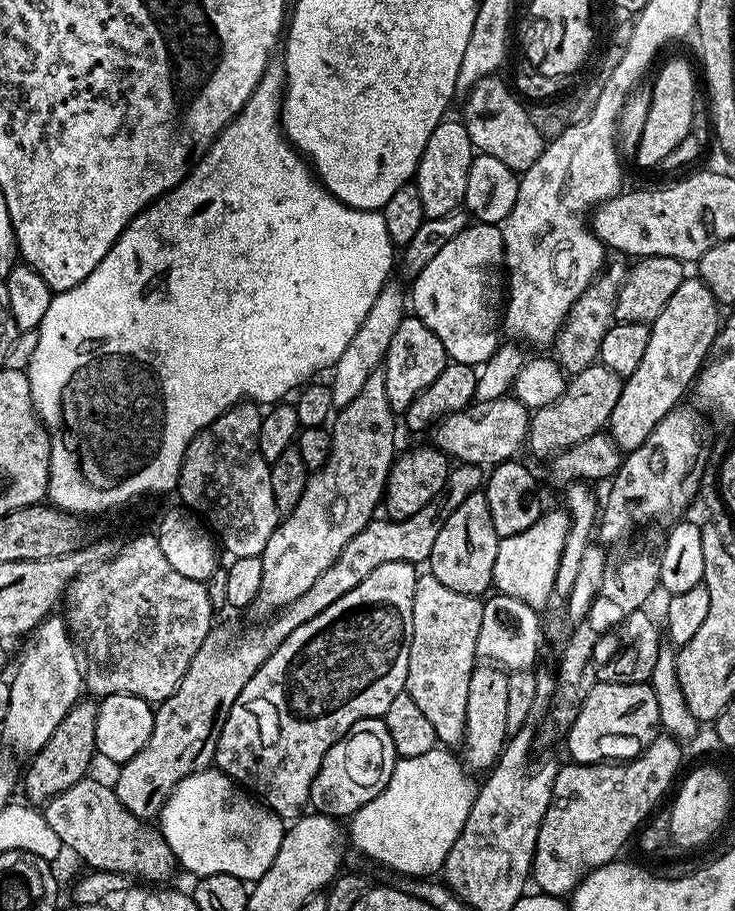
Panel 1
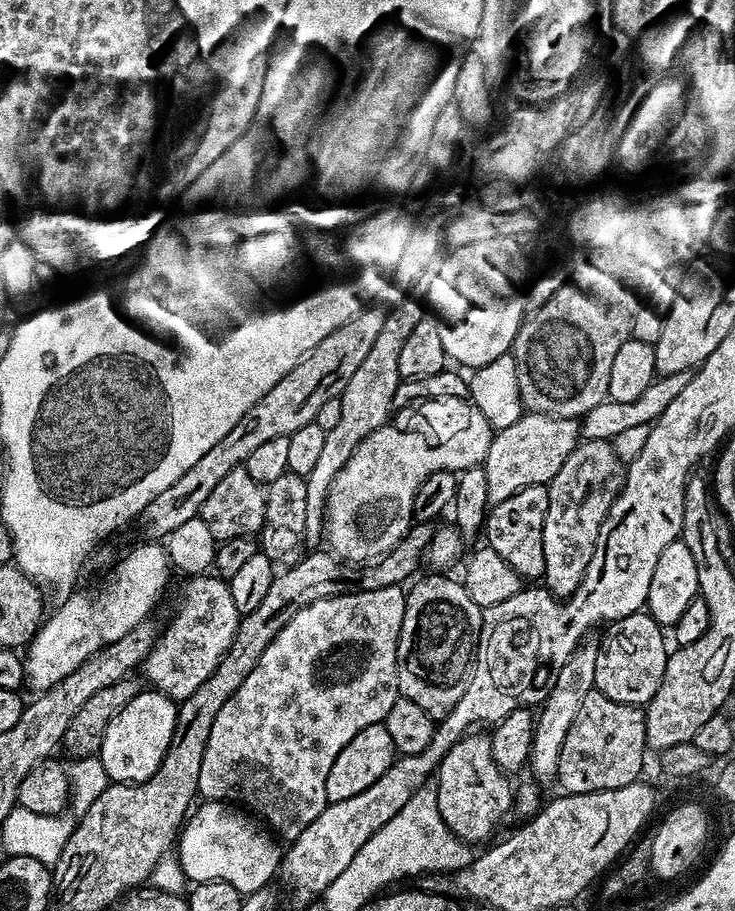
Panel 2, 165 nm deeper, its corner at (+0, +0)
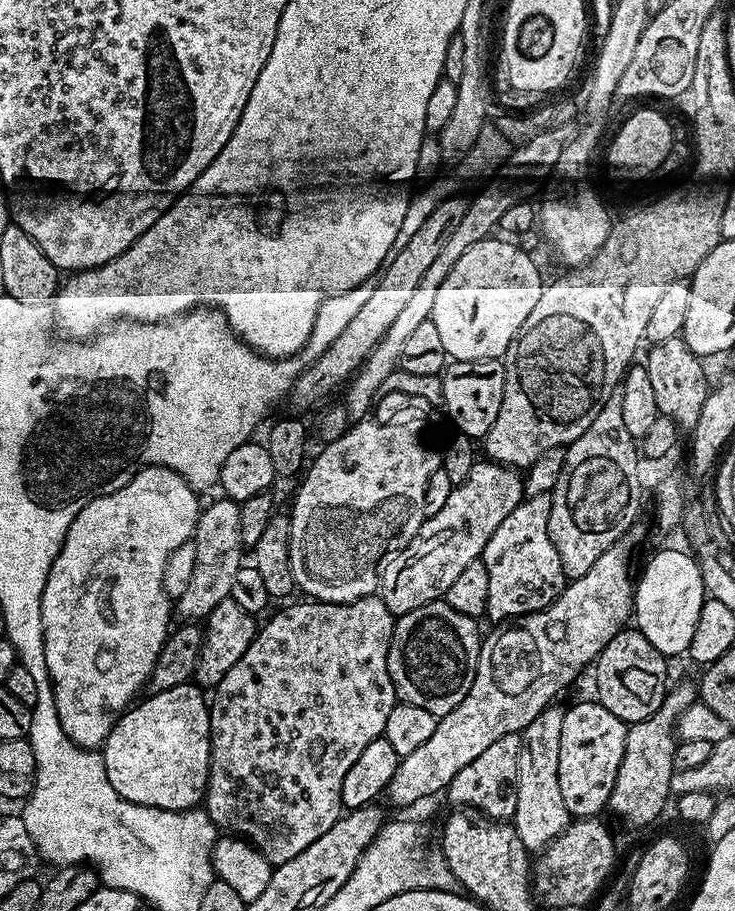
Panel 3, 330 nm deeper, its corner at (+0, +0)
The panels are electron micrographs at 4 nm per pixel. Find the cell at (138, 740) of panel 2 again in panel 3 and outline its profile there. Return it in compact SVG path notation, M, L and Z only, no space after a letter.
M189 682L182 686L174 686L174 690L153 692L145 695L144 701L141 699L139 702L133 703L128 711L116 721L116 725L112 727L110 734L104 739L102 755L106 766L106 778L110 778L110 786L114 786L114 790L118 790L118 794L122 798L142 806L154 806L155 808L174 810L175 812L185 812L186 809L195 808L203 801L208 787L208 767L210 766L210 746L212 743L210 742L210 718L208 717L210 704L206 696L203 696L199 691L203 692L195 683Z

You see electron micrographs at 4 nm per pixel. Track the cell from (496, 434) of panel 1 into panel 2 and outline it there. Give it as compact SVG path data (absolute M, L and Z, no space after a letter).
M438 398L427 401L428 413L424 416L424 424L416 424L413 428L406 425L396 425L395 422L383 424L374 434L370 434L350 454L350 462L338 470L338 478L328 491L328 505L324 508L323 543L327 551L336 557L337 561L347 562L352 566L364 566L369 562L379 561L412 527L414 521L414 494L418 494L418 486L426 482L426 478L435 472L455 472L465 468L475 468L483 465L486 454L490 450L490 442L494 430L486 418L482 418L482 410L475 408L468 398Z

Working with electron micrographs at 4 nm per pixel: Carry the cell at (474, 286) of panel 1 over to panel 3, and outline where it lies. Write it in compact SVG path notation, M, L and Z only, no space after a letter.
M489 238L470 246L470 250L466 250L466 254L454 262L454 270L450 270L446 282L442 282L438 290L438 298L434 298L431 319L434 326L438 326L442 346L452 360L491 360L503 357L544 289L545 277L540 277L539 266L516 245L519 243L508 238L496 239Z

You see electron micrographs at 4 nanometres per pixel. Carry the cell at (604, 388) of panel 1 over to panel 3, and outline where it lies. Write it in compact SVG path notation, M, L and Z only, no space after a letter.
M487 458L477 462L468 477L453 487L450 498L446 498L446 506L442 506L438 514L427 517L406 550L386 566L378 595L393 618L443 598L458 574L462 574L470 562L483 557L490 534L502 526L502 518L525 498L524 482L525 477L507 464L497 464Z

